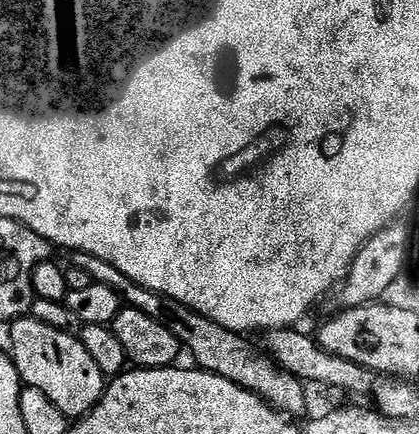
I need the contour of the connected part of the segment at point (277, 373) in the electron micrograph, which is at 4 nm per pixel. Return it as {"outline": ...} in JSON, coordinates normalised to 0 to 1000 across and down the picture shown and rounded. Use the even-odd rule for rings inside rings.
{"outline":[[[162,578],[158,590],[162,599],[158,606],[167,615],[203,622],[212,629],[220,650],[267,664],[301,707],[337,714],[337,724],[356,724],[356,733],[384,742],[384,751],[394,751],[394,760],[403,760],[403,770],[420,774],[444,809],[446,802],[456,809],[458,825],[468,829],[458,832],[482,855],[506,857],[527,871],[547,871],[547,880],[613,908],[687,963],[714,963],[704,959],[718,956],[730,945],[733,903],[728,896],[733,894],[726,878],[671,848],[644,818],[630,816],[616,802],[618,813],[589,786],[597,781],[587,772],[537,760],[537,751],[518,751],[518,742],[489,733],[489,724],[470,724],[470,714],[461,714],[413,687],[387,682],[365,668],[346,668],[346,659],[327,659],[308,641],[298,641],[298,631],[289,631],[289,622],[279,622],[279,613],[260,613],[260,604],[251,604],[241,594],[222,594],[222,585]]]}

